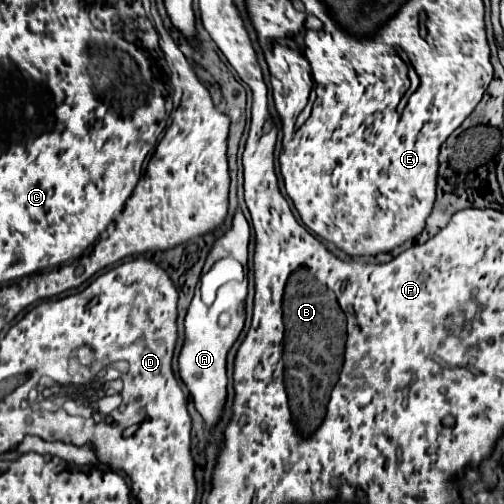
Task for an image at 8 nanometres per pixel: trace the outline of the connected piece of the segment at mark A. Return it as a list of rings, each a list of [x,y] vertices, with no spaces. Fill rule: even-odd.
[[[248,280],[228,283],[218,290],[216,299],[207,307],[201,301],[199,291],[195,291],[195,297],[187,309],[185,315],[185,339],[179,353],[179,375],[187,389],[193,395],[195,409],[201,413],[201,417],[207,423],[207,429],[213,429],[217,419],[221,417],[225,397],[227,397],[227,353],[231,345],[237,341],[243,325],[245,325],[245,301],[248,294]],[[229,313],[229,325],[219,325],[219,315]]]

